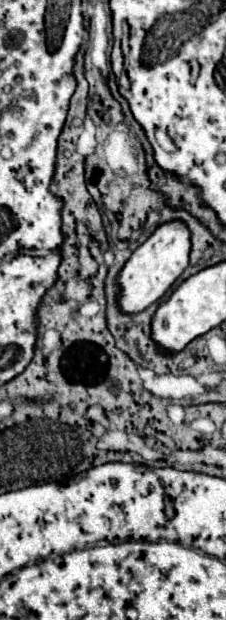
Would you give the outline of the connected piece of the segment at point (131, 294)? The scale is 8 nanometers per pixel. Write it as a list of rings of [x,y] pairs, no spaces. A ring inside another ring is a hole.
[[[170,221],[170,223],[158,225],[152,237],[148,237],[148,241],[144,241],[144,245],[140,245],[132,253],[132,257],[126,261],[124,269],[120,271],[120,277],[118,277],[122,287],[122,293],[118,299],[120,309],[124,313],[140,313],[152,303],[156,303],[188,267],[190,247],[192,247],[190,229],[184,221]]]

